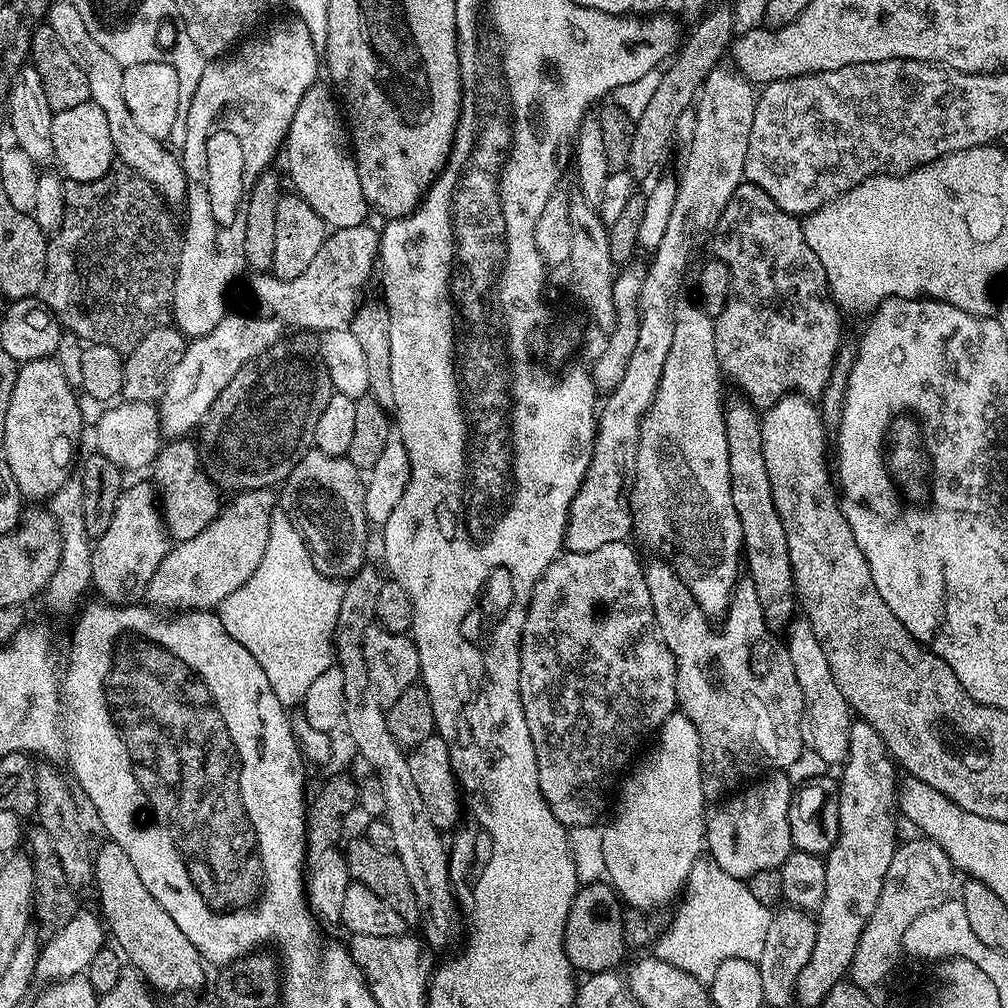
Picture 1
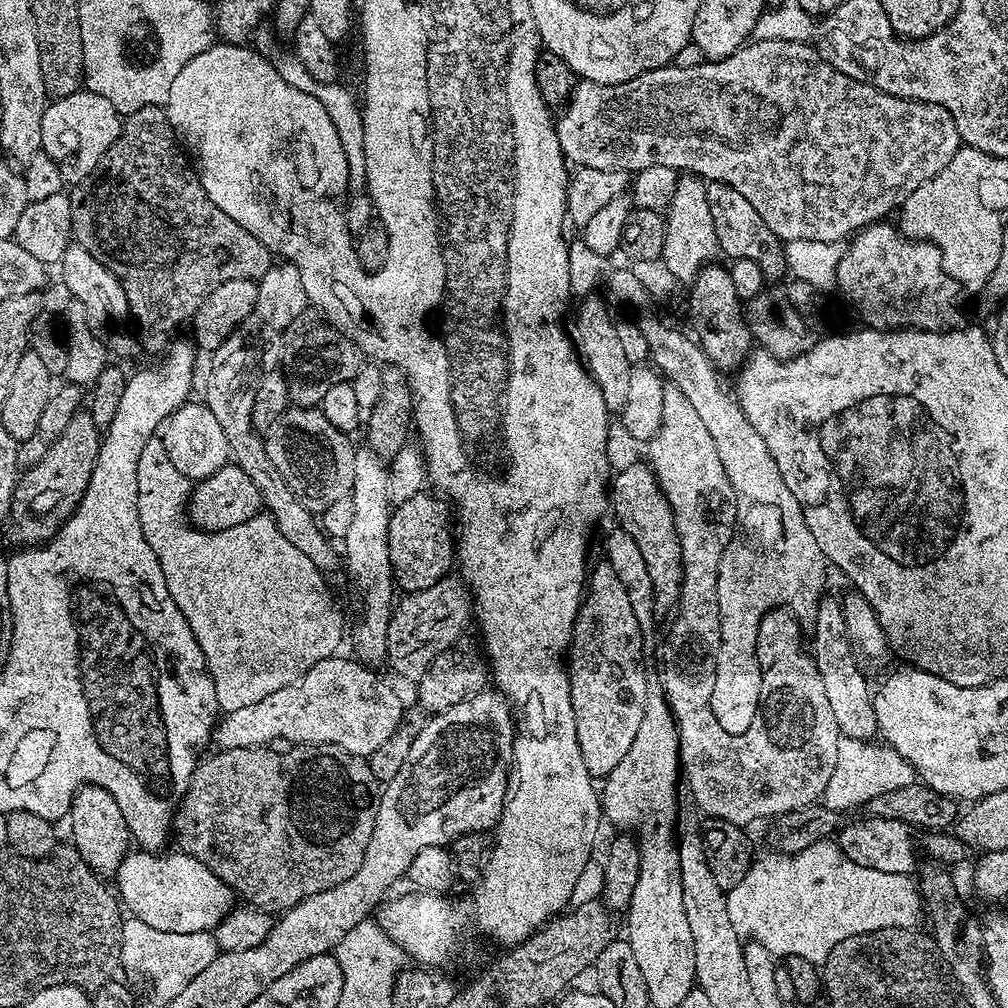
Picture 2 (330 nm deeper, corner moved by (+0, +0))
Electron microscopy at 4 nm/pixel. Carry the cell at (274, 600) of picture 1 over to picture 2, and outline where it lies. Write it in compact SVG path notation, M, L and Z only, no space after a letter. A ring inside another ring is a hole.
M153 438L142 446L142 454L138 457L138 522L142 522L142 534L146 534L146 542L150 542L150 550L158 554L158 566L162 566L162 574L166 578L166 586L170 590L170 598L182 610L186 622L190 622L190 630L194 630L194 638L204 655L204 661L208 667L208 673L214 684L214 694L216 695L216 707L221 713L242 710L242 706L254 706L254 702L262 702L262 698L274 694L274 690L282 690L282 686L290 686L310 666L322 662L326 658L337 655L340 639L345 639L346 628L340 625L340 616L336 613L336 608L332 605L332 596L328 593L328 588L324 585L325 573L314 566L306 554L302 554L293 543L286 542L278 526L268 514L261 514L250 518L250 522L242 522L242 526L230 526L230 530L218 530L217 532L202 532L198 528L185 526L186 509L188 507L188 495L194 487L193 481L185 477L181 471L173 465L166 448L160 438Z

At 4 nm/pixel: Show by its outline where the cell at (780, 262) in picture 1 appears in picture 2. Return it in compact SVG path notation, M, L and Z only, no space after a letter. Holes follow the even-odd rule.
M711 181L706 190L706 202L710 202L710 218L714 218L714 234L719 251L728 255L728 258L745 256L762 268L765 281L776 282L780 275L785 275L784 244L762 222L762 214L734 190L726 182Z

